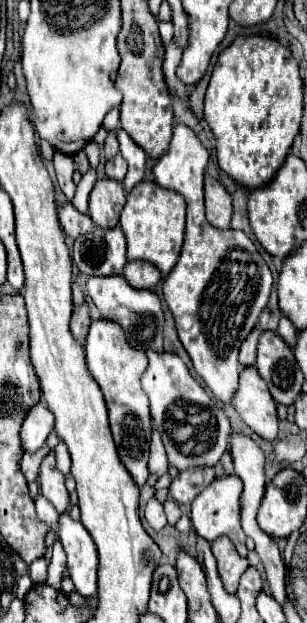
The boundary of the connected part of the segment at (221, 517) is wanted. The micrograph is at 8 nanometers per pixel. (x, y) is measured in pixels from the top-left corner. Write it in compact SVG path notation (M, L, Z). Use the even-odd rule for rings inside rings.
M227 475L227 477L219 477L217 481L213 481L213 485L207 485L199 497L195 497L193 501L193 511L191 511L191 523L193 529L207 541L215 541L221 535L227 535L241 557L247 557L248 549L245 543L246 535L241 533L241 479L237 475Z

